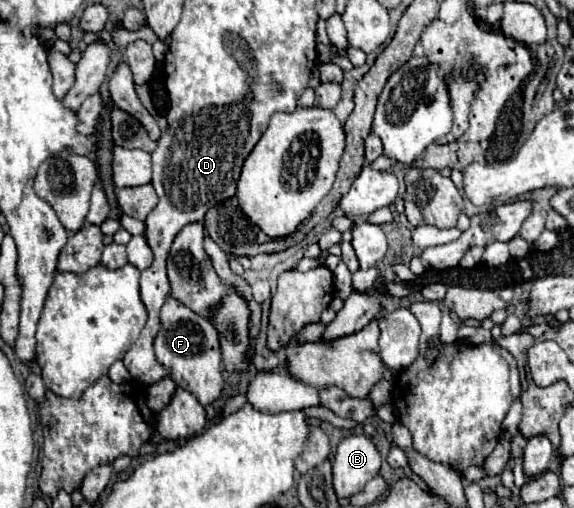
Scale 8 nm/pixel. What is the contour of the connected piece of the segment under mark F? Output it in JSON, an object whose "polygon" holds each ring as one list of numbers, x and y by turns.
{"polygon":[[171,295,165,299,161,307,161,327,153,339,155,357,167,369,167,377,171,377,177,387,193,393,201,405,209,405,219,399,223,391,223,377,221,377,221,349,219,349,219,335,213,323,207,317,193,313,181,301,173,299]]}

